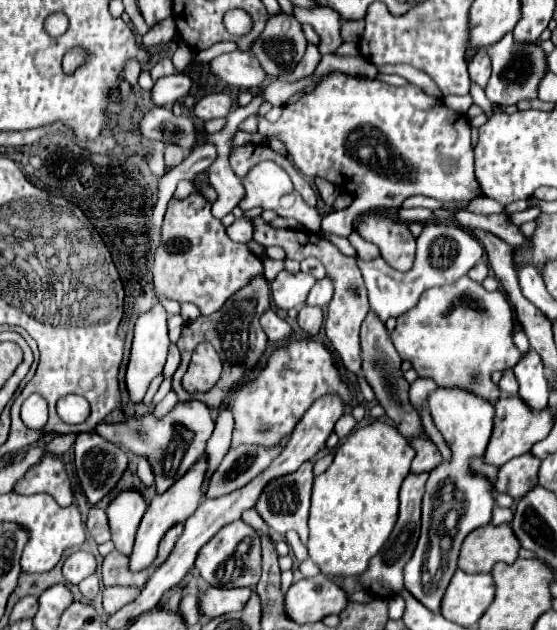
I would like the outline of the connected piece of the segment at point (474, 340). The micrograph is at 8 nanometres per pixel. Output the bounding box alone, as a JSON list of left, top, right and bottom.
[392,277,520,403]

